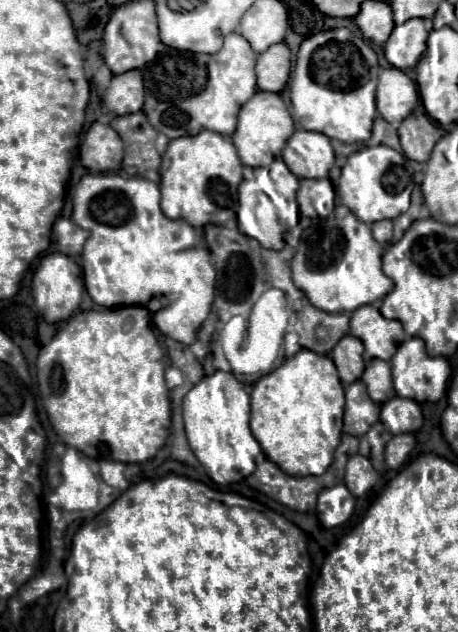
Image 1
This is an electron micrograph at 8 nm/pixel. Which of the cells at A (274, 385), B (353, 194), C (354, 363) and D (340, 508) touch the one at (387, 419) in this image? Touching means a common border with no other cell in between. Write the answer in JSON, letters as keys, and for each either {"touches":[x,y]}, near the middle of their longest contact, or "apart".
{"A":"apart","B":"apart","C":"apart","D":"apart"}

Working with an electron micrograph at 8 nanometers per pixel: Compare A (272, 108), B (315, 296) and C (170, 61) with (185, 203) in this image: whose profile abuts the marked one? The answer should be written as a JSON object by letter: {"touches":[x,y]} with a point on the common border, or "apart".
{"A":{"touches":[236,151]},"B":"apart","C":{"touches":[201,130]}}

